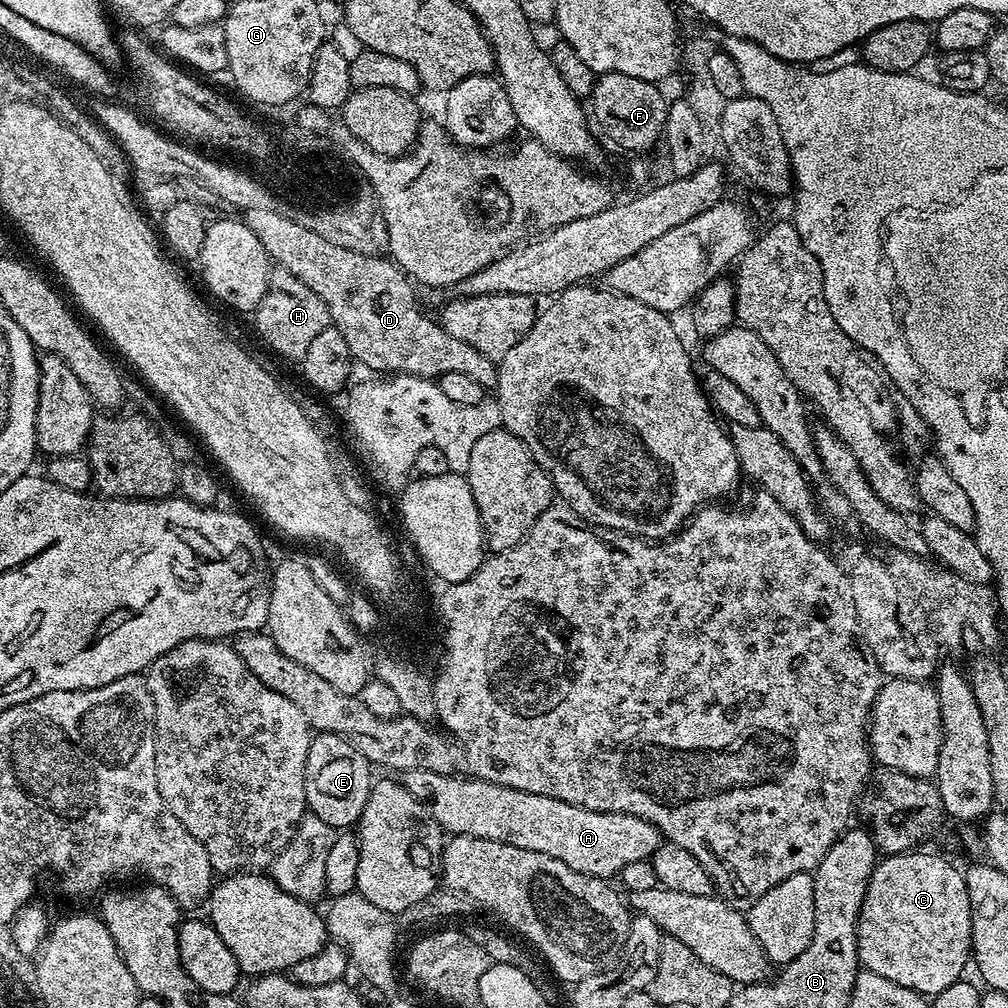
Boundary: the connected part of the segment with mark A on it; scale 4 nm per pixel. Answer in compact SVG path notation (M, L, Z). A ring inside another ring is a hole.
M421 768L403 773L402 783L404 789L410 794L414 794L418 803L423 804L424 809L439 822L445 833L452 836L486 838L490 842L506 842L510 846L518 846L522 850L550 854L550 858L558 858L558 862L566 862L566 866L570 866L570 870L581 872L584 876L615 877L630 862L649 859L660 849L662 843L662 837L657 828L634 814L595 812L579 808L570 802L562 802L558 798L530 794L526 790L514 790L501 784L491 784L485 780L461 778L456 774L443 776Z

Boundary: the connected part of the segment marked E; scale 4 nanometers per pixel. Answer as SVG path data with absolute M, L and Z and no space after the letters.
M316 732L310 742L310 754L306 754L306 798L304 803L311 815L322 818L331 828L348 830L359 825L360 815L372 793L373 765L346 738L329 732Z

